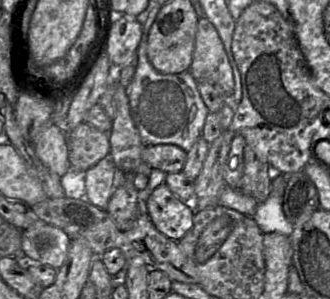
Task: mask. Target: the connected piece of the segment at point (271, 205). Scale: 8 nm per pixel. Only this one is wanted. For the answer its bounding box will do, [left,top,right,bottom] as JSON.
[252,184,294,236]

